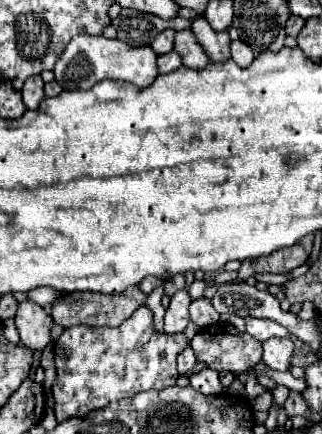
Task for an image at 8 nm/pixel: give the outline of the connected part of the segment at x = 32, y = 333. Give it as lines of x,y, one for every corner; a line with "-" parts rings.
30,299
22,301
16,311
16,327
22,339
22,345
26,345
32,351
42,351
50,343
50,331
54,321
50,315

